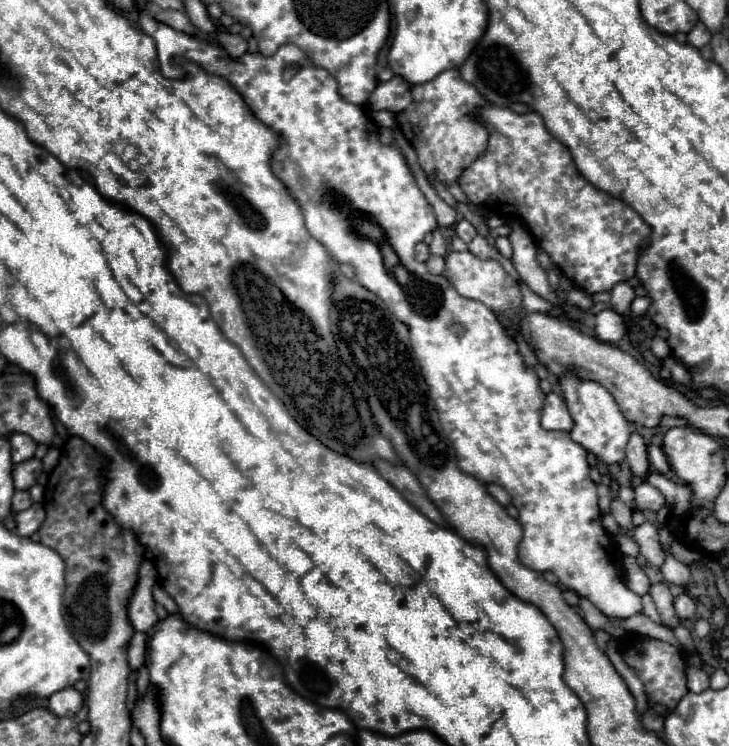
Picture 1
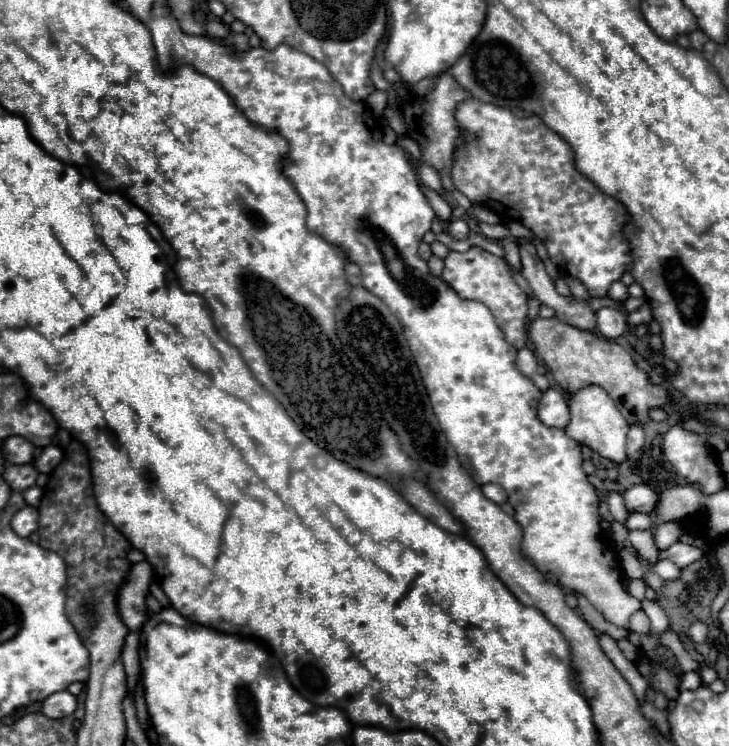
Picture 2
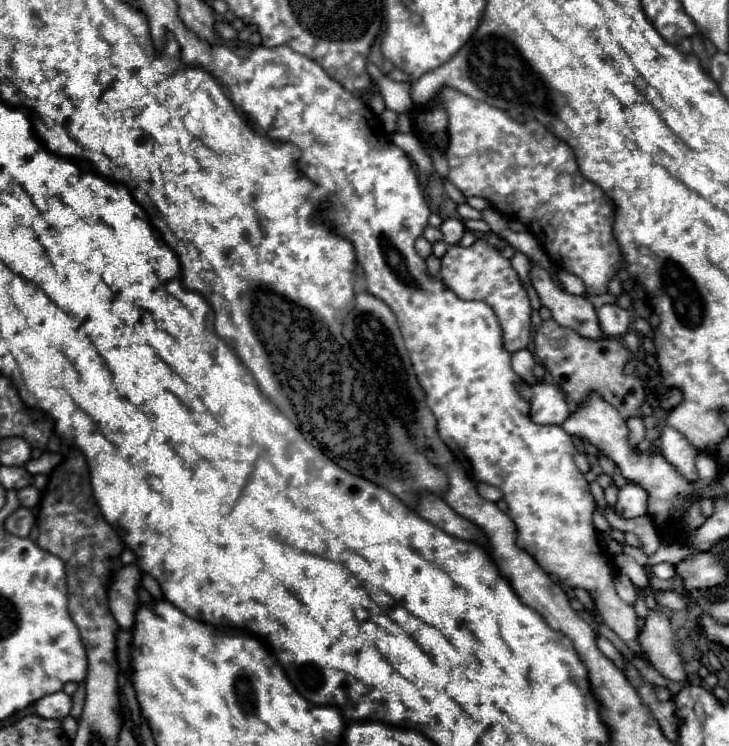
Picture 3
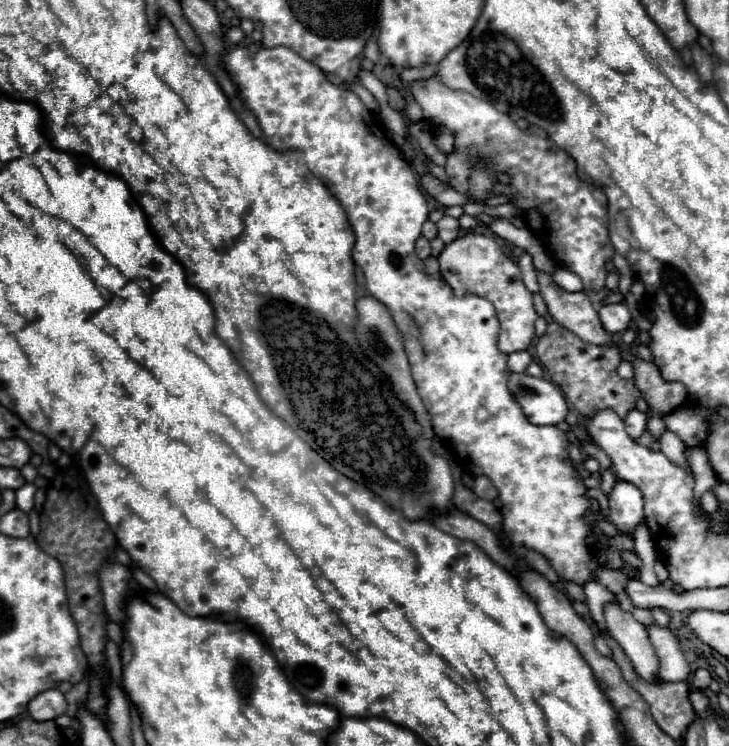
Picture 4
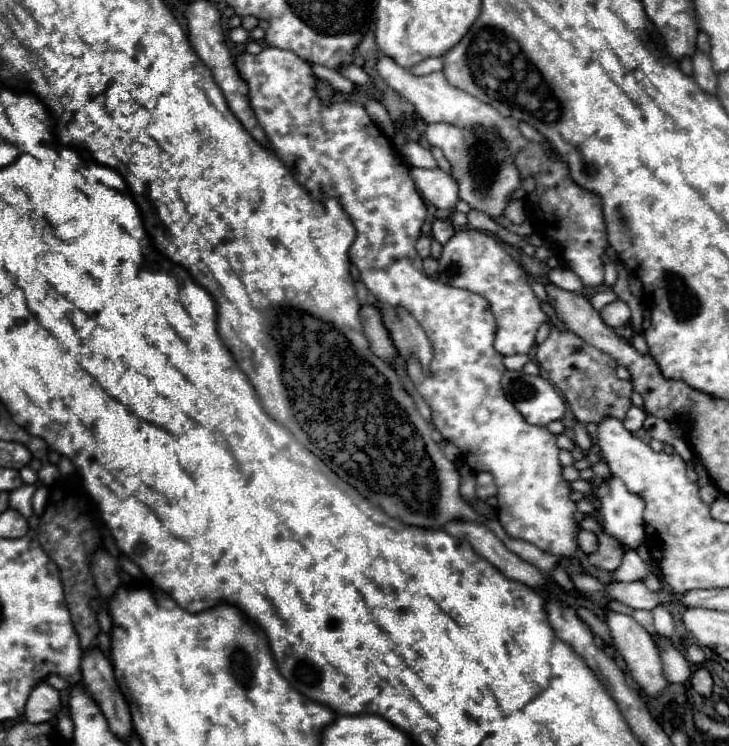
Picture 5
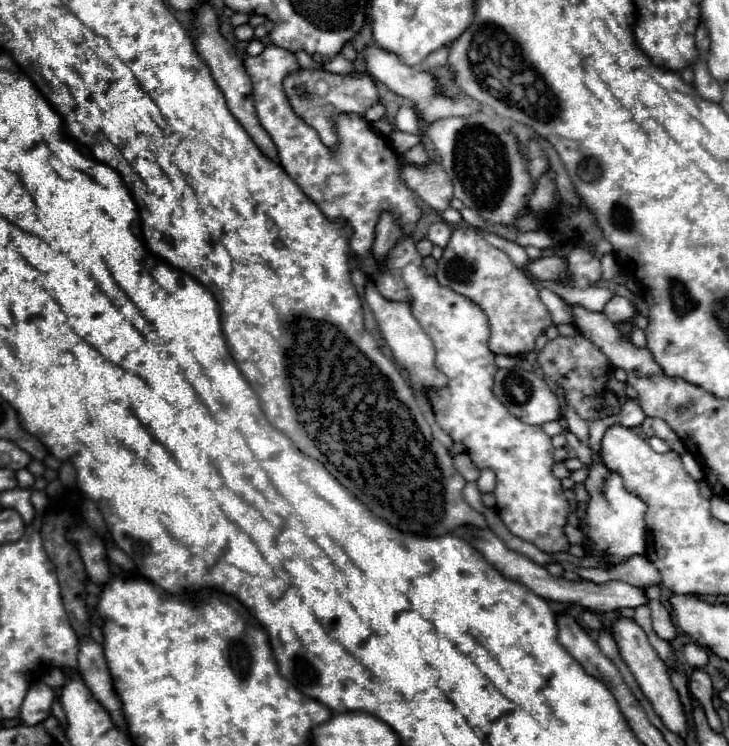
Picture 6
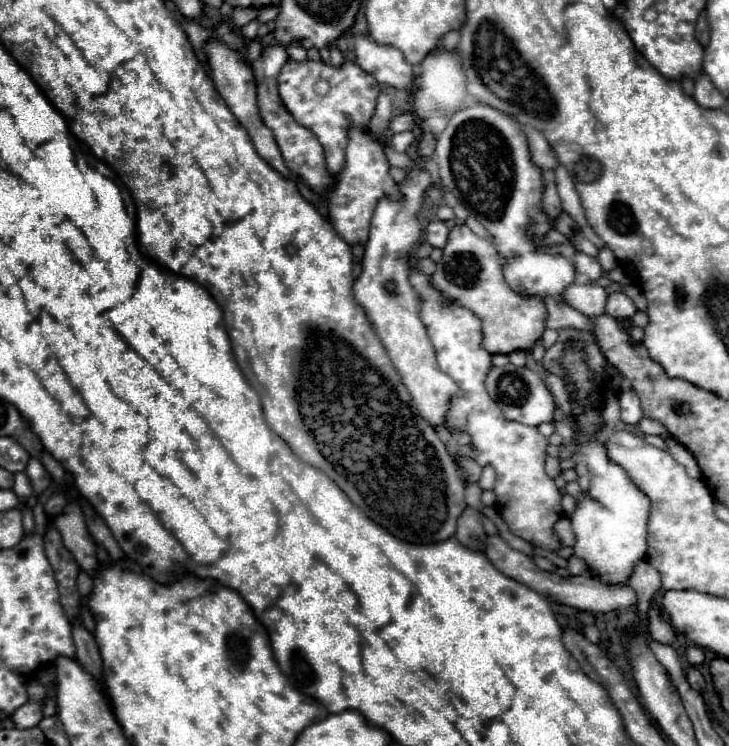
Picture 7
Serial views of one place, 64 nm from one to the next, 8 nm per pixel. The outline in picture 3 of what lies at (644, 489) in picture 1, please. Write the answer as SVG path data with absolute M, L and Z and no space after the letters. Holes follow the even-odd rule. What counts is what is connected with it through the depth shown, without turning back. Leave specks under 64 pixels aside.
M626 484L618 492L618 504L616 504L616 514L622 518L636 518L646 514L648 510L648 492L640 488L638 484Z

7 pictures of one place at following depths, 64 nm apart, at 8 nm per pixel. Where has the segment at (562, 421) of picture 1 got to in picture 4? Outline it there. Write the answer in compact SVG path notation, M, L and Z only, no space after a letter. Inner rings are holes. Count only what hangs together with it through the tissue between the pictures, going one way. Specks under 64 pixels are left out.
M510 374L508 388L520 402L524 414L532 424L558 424L568 414L568 404L560 388L546 378L528 374Z

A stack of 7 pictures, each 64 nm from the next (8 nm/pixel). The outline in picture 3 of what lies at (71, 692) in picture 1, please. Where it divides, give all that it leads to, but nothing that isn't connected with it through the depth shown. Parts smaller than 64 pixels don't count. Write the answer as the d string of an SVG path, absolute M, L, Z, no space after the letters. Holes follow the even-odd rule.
M56 692L36 702L36 714L42 718L62 720L70 714L70 708L72 708L72 698L66 692Z

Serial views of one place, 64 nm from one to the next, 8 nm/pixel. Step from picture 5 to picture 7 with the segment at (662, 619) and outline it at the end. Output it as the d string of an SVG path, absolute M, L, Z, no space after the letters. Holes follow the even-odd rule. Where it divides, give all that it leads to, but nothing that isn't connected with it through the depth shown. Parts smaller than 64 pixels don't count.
M650 602L650 634L662 644L674 642L674 630L666 620L660 618L660 608L654 602Z

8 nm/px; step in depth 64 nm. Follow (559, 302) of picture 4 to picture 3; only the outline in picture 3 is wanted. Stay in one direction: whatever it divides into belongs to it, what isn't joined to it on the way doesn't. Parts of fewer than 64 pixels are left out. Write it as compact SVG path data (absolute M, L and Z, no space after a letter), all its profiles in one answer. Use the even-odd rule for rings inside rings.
M530 260L530 282L536 288L542 306L550 308L552 318L560 326L568 326L586 338L600 338L602 330L598 326L596 310L586 296L572 296L560 290L548 270Z

